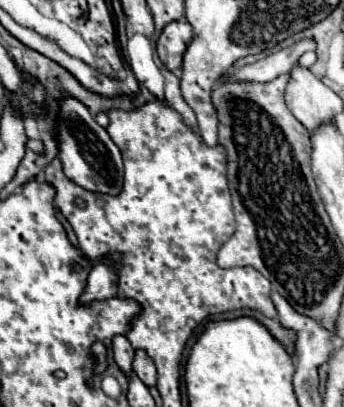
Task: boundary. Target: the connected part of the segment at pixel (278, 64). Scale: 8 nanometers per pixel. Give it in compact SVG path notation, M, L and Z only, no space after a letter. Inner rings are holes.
M300 39L294 45L290 45L286 49L280 49L280 51L256 61L256 63L244 65L242 69L232 69L232 79L258 81L258 83L272 81L278 75L290 73L290 69L296 65L300 55L306 53L306 51L314 51L314 49L316 49L314 39Z

